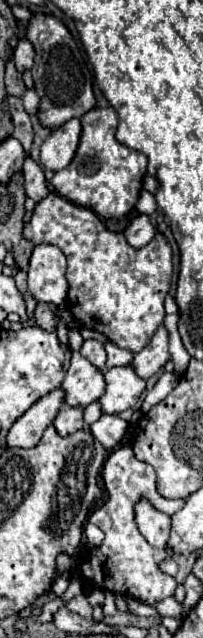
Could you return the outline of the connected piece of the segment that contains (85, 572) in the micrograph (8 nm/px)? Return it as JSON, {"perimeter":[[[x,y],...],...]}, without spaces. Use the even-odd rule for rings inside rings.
{"perimeter":[[[130,446],[116,448],[102,468],[102,486],[106,490],[106,500],[90,514],[90,522],[96,522],[106,534],[102,548],[90,552],[90,556],[78,566],[78,574],[86,584],[98,586],[102,590],[116,590],[116,594],[128,594],[130,598],[142,600],[150,606],[156,606],[158,600],[174,596],[176,580],[164,574],[158,568],[160,560],[170,558],[164,550],[158,550],[146,542],[138,532],[134,522],[134,504],[140,496],[148,498],[160,512],[174,514],[184,500],[166,500],[156,492],[156,474],[154,468],[146,462],[136,460]]]}

